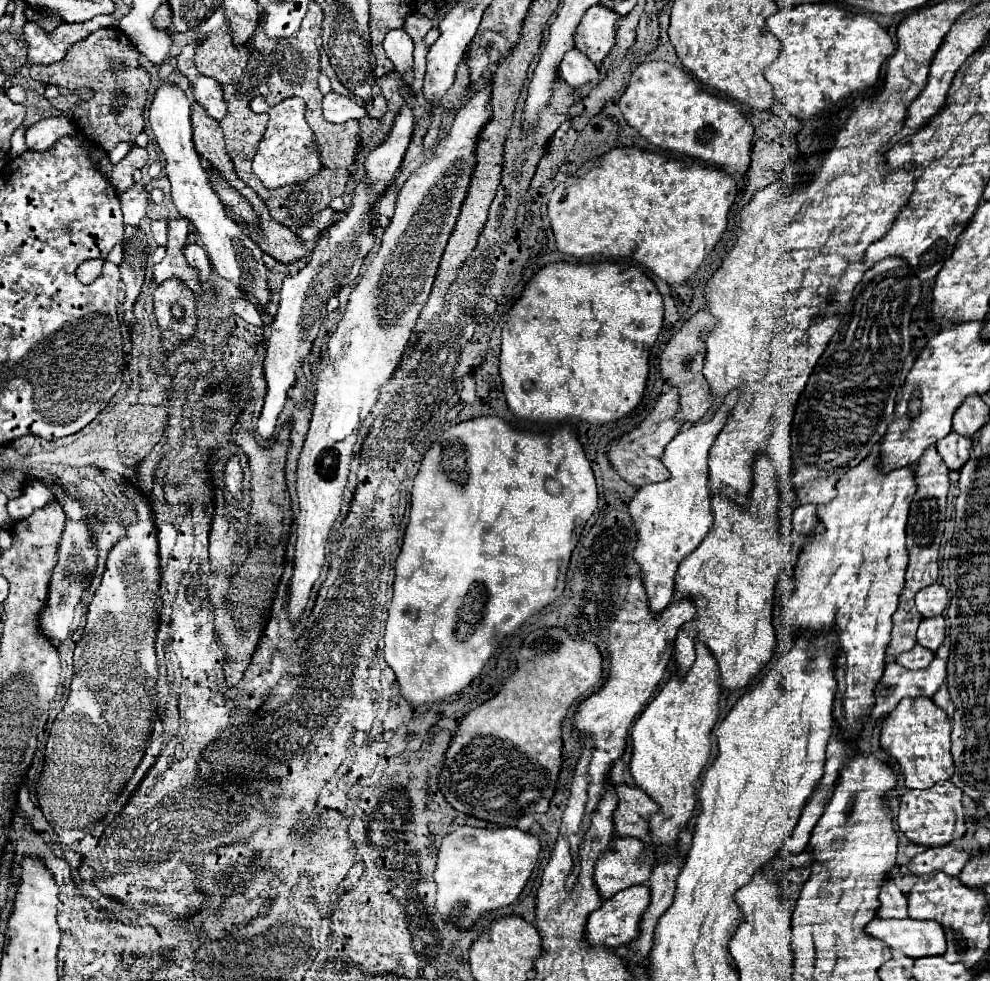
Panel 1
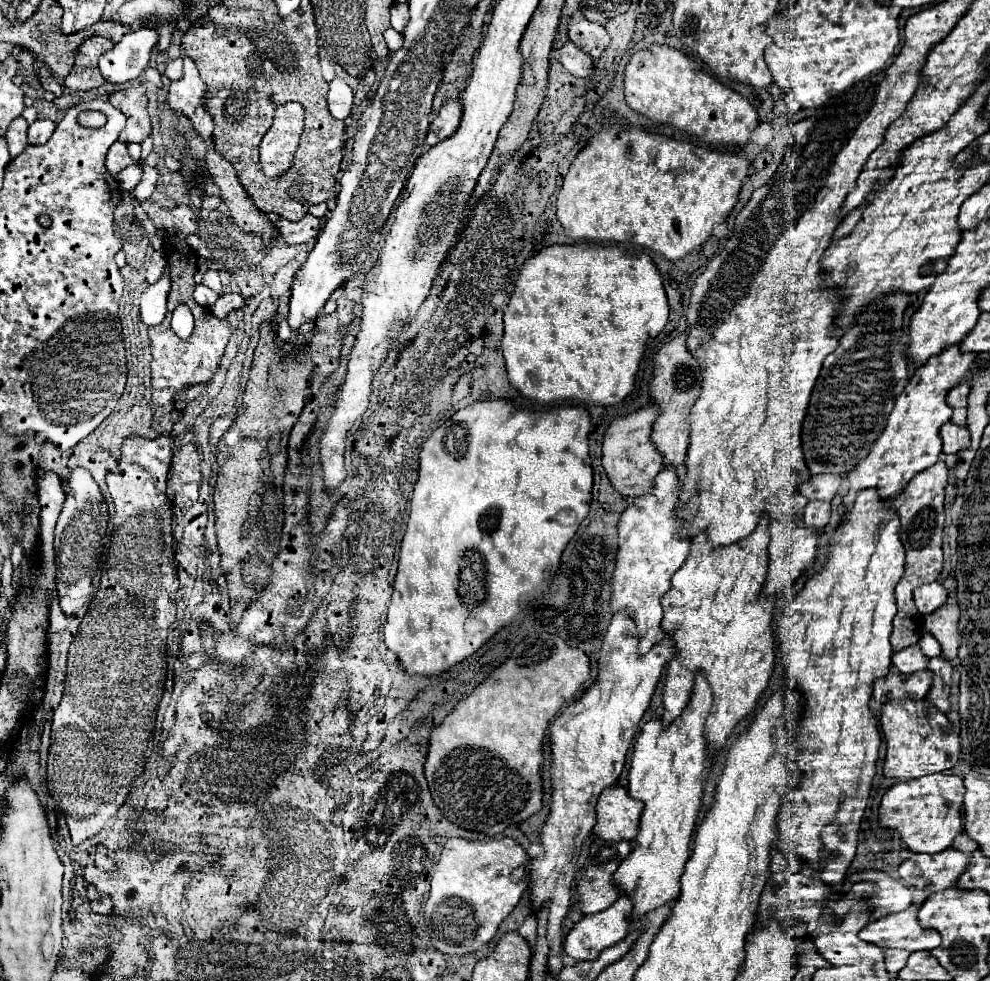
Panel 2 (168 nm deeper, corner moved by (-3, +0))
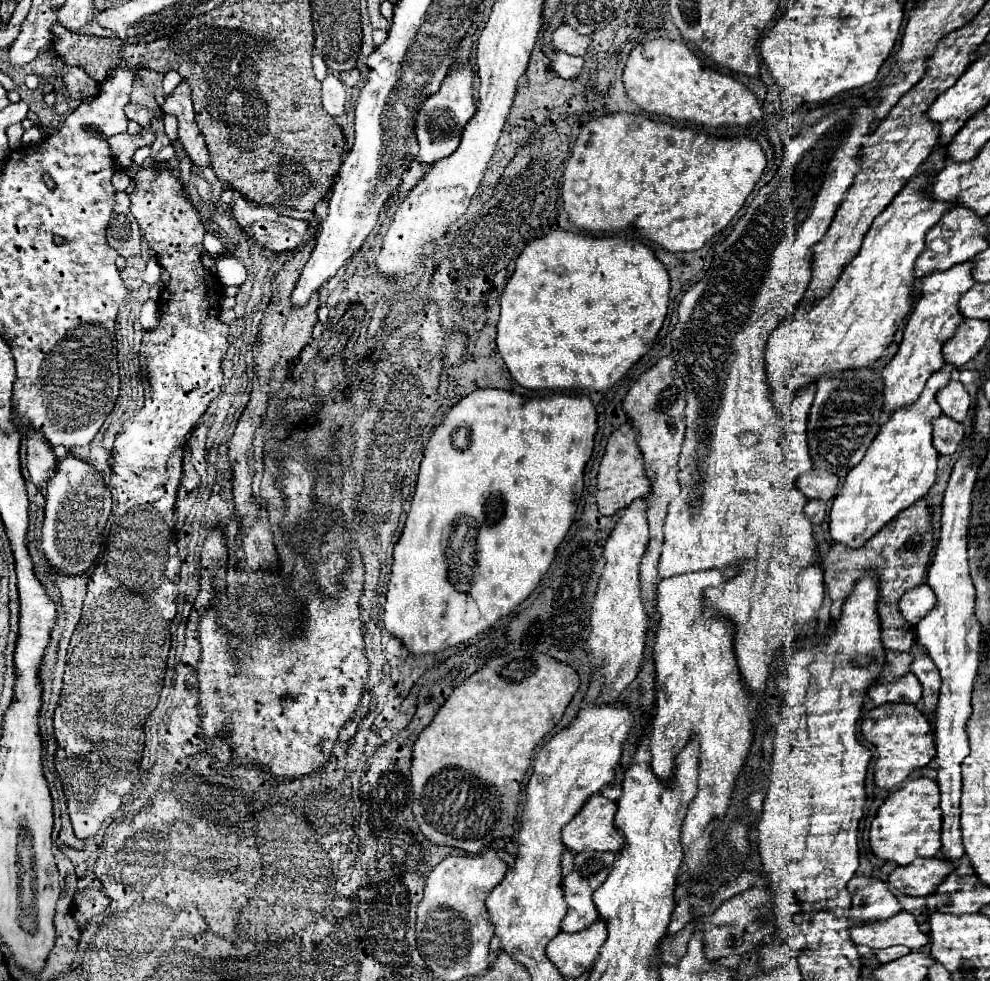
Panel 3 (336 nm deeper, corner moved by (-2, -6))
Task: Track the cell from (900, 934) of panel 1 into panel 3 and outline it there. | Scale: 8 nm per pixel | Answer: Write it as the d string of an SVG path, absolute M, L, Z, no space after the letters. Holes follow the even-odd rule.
M902 910L896 916L880 922L866 922L852 926L850 932L854 944L864 944L870 948L890 948L890 946L906 946L910 950L924 948L930 940L926 940L926 934L918 928L916 918Z

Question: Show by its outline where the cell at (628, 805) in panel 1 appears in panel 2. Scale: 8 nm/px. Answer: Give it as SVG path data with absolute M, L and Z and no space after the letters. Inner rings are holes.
M621 786L605 788L597 800L597 824L593 834L601 840L633 842L637 836L639 816L643 804L629 798L629 792Z

